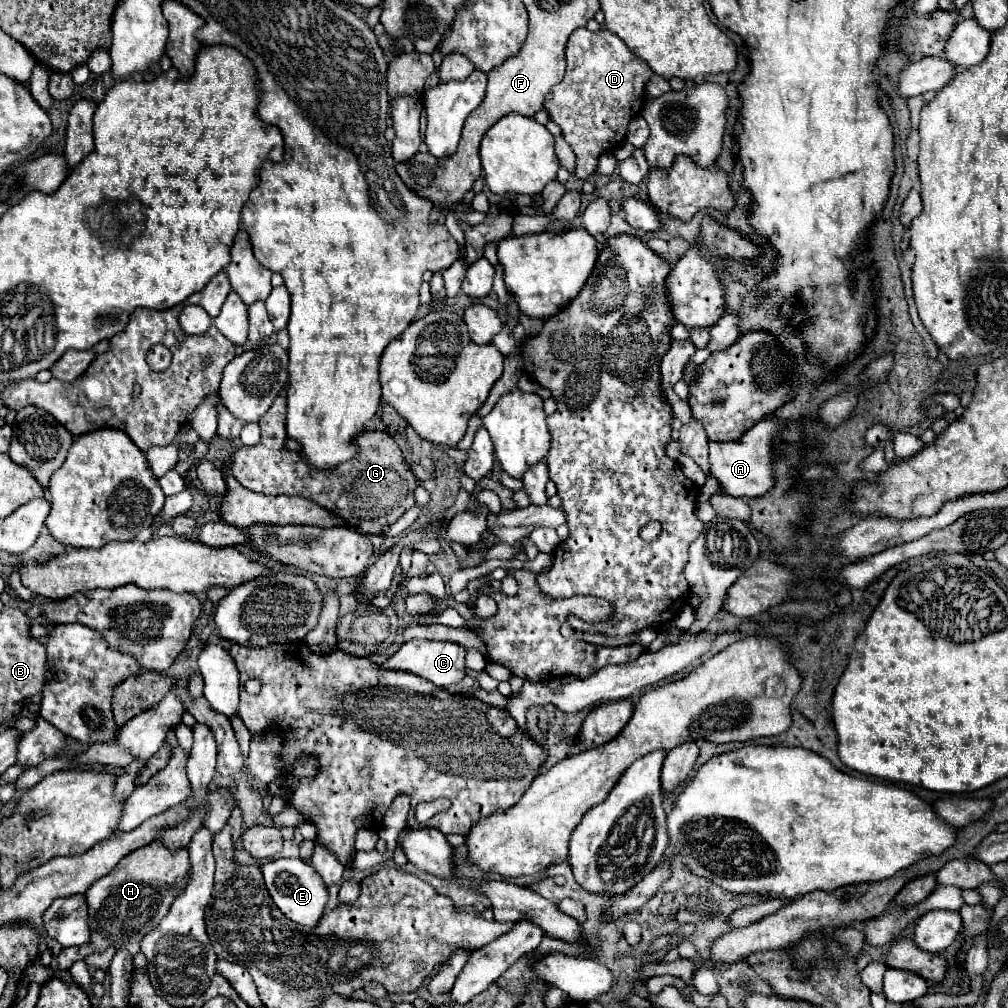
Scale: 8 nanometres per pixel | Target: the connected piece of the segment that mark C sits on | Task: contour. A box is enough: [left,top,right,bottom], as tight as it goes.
[382,640,468,688]

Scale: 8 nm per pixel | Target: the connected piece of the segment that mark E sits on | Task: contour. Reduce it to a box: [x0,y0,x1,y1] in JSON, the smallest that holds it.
[262,858,328,926]

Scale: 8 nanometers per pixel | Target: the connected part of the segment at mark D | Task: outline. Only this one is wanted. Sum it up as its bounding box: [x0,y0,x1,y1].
[544,28,654,180]

